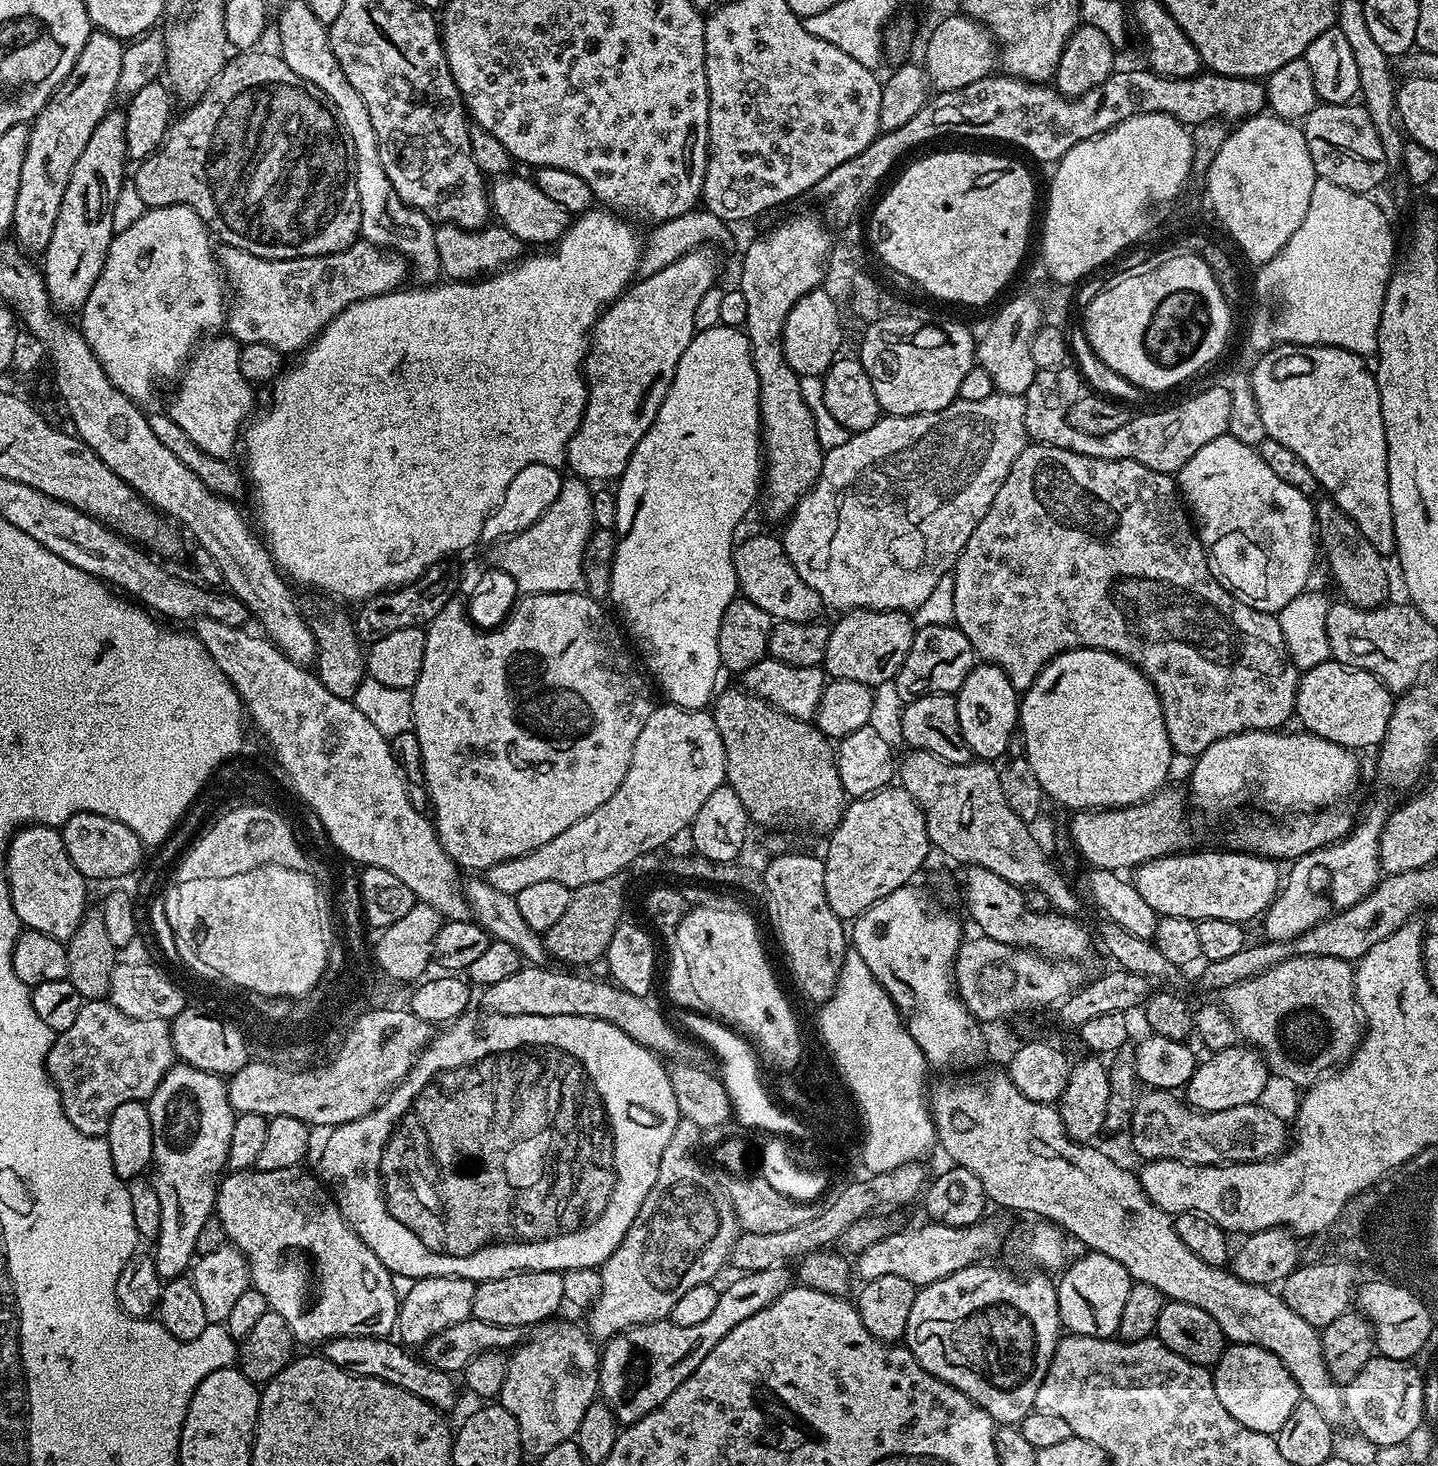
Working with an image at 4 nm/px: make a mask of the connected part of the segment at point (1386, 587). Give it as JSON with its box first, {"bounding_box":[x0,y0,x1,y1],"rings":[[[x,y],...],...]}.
{"bounding_box":[1315,498,1390,609],"rings":[[[1322,498],[1315,503],[1321,541],[1328,546],[1328,566],[1342,594],[1341,599],[1356,608],[1376,609],[1390,599],[1390,576],[1384,566],[1385,559],[1360,536],[1356,525],[1332,500]]]}

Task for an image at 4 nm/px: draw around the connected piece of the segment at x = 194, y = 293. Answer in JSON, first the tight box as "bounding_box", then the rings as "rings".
{"bounding_box":[78,204,226,402],"rings":[[[184,204],[149,208],[138,222],[134,222],[134,226],[126,226],[126,230],[113,235],[102,274],[98,274],[98,282],[94,282],[90,298],[86,298],[78,313],[78,327],[90,350],[100,359],[106,378],[110,378],[112,385],[131,400],[145,402],[155,394],[159,380],[175,381],[202,337],[219,333],[225,327],[226,284],[214,248],[212,252],[212,244],[213,237],[202,218]]]}

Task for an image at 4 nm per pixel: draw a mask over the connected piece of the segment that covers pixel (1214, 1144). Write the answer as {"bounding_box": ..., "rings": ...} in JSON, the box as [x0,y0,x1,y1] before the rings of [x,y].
{"bounding_box":[1130,1088,1289,1164],"rings":[[[1148,1088],[1137,1095],[1130,1133],[1132,1132],[1132,1148],[1141,1156],[1141,1161],[1177,1160],[1187,1164],[1226,1164],[1246,1160],[1271,1160],[1289,1147],[1289,1121],[1287,1124],[1278,1113],[1263,1108],[1263,1103],[1257,1102],[1217,1112],[1197,1112],[1181,1097],[1180,1101],[1176,1096],[1179,1095],[1175,1091],[1166,1088]]]}

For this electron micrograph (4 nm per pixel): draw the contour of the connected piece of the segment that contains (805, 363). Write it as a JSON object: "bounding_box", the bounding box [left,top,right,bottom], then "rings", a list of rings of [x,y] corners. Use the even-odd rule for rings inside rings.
{"bounding_box":[784,287,844,377],"rings":[[[823,287],[815,288],[794,306],[784,328],[786,362],[802,376],[823,377],[828,367],[841,355],[840,343],[844,340],[844,324],[840,321],[840,308]]]}

